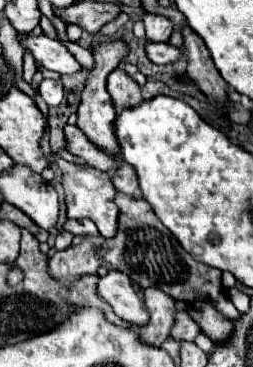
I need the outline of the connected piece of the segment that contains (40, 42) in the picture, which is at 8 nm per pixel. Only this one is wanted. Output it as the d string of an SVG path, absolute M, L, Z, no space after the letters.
M46 35L40 37L20 37L20 43L24 45L24 49L32 51L34 59L50 71L56 71L60 75L72 75L82 71L82 65L74 59L74 55L56 39L50 39Z

